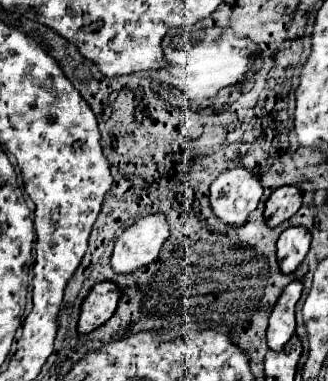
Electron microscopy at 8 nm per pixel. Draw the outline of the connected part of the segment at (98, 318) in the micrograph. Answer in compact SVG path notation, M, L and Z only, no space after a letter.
M109 281L97 283L81 303L81 315L79 315L77 331L79 333L91 333L93 329L97 329L105 321L109 321L111 315L115 313L119 295L121 293L113 283L109 283Z

